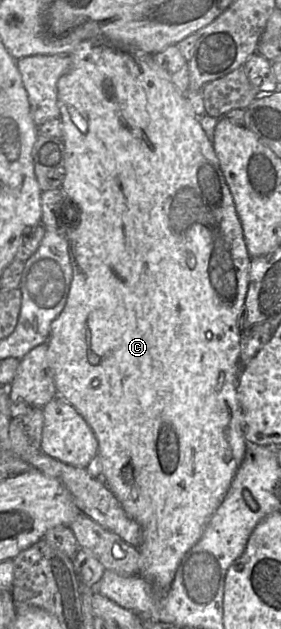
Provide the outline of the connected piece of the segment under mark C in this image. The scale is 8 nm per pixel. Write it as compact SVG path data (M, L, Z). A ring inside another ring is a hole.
M105 37L91 38L81 42L75 50L70 53L70 69L58 80L57 97L60 109L59 118L62 122L62 139L65 145L65 175L60 188L63 191L63 194L73 202L71 208L65 210L61 225L65 229L70 229L73 232L73 238L68 238L70 261L72 266L72 280L65 306L57 318L52 321L50 326L50 335L47 341L47 359L54 379L57 397L62 398L72 405L86 420L96 436L98 441L97 455L100 456L102 462L102 481L105 482L108 488L112 491L124 512L130 518L135 520L141 527L142 540L140 545L137 547L140 552L139 576L148 579L155 591L158 594L163 595L169 589L182 558L188 550L199 541L211 517L223 502L236 472L246 455L247 440L241 427L242 413L237 396L237 387L240 374L241 321L244 314L245 300L248 292L249 270L252 257L248 252L242 224L237 214L232 194L223 172L221 171L219 160L213 148L213 143L207 137L200 124L199 117L195 114L185 96L179 92L176 86L171 82L168 74L155 62L153 58L154 54L155 53L145 53L142 50L134 50L133 48L126 48L123 45L114 43Z

